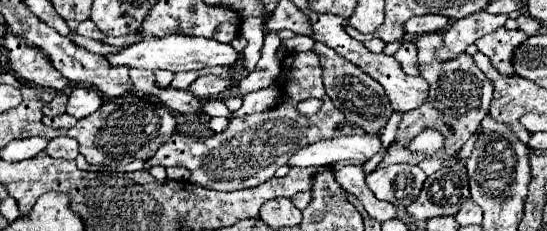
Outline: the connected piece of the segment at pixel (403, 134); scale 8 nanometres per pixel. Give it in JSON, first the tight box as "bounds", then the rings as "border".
{"bounds":[377,33,494,168],"border":[[[440,33],[414,37],[414,45],[418,47],[420,77],[424,77],[428,81],[430,95],[428,95],[428,101],[424,101],[424,105],[420,105],[412,113],[404,113],[404,117],[398,125],[396,141],[389,146],[377,168],[397,163],[418,165],[426,157],[410,153],[408,143],[426,127],[434,127],[434,129],[442,131],[445,138],[444,151],[446,151],[446,155],[455,155],[456,151],[459,151],[480,127],[484,115],[488,115],[488,107],[490,107],[492,93],[494,93],[494,83],[486,77],[486,73],[482,73],[476,67],[474,59],[468,53],[460,53],[460,57],[454,57],[448,61],[438,61],[436,51],[442,47],[440,41],[442,41]]]}

